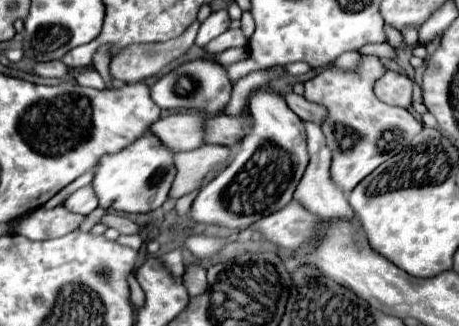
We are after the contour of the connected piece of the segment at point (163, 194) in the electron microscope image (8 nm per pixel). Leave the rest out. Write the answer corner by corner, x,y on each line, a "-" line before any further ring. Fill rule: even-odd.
145,133
123,151
101,157
91,183
99,197
99,205
123,213
147,213
161,207
169,197
169,189
177,171
173,167
173,155
175,153
169,151
169,147
165,147
157,135

